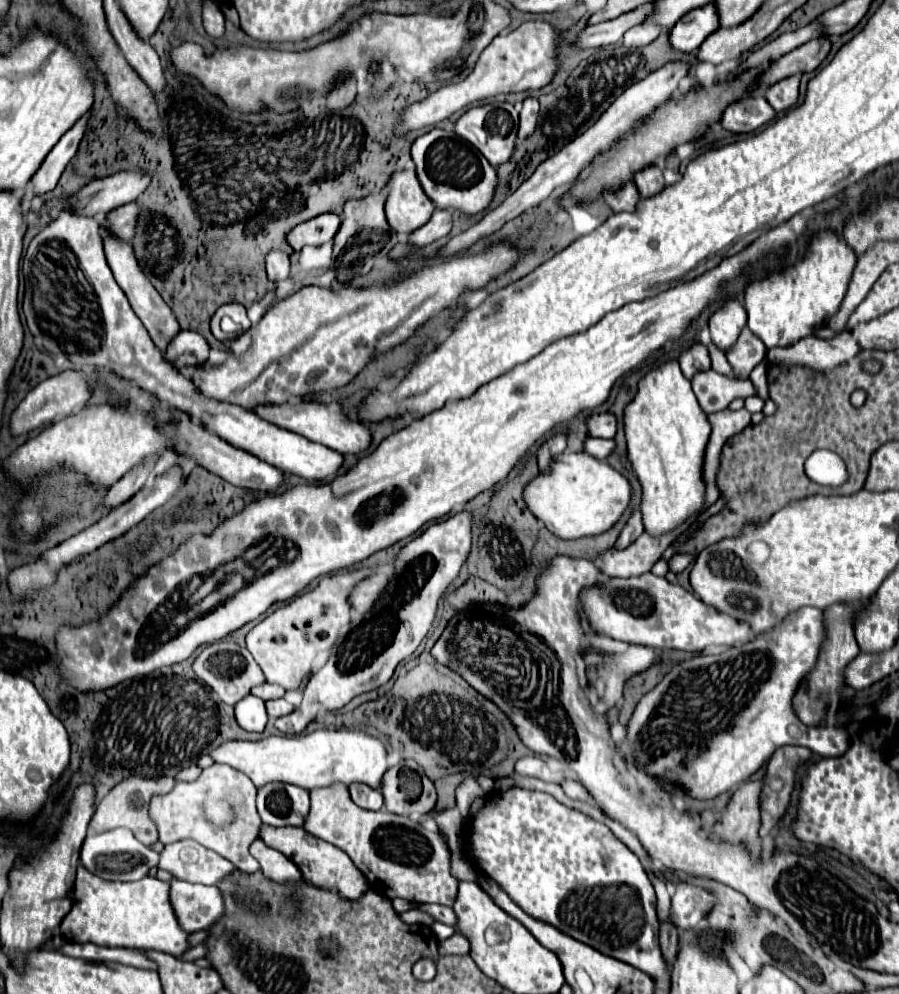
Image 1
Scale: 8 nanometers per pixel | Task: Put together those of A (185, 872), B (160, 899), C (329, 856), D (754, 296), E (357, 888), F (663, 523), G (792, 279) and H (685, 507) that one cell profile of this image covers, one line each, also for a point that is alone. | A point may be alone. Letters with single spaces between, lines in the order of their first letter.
A
B
C E
D G
F H

